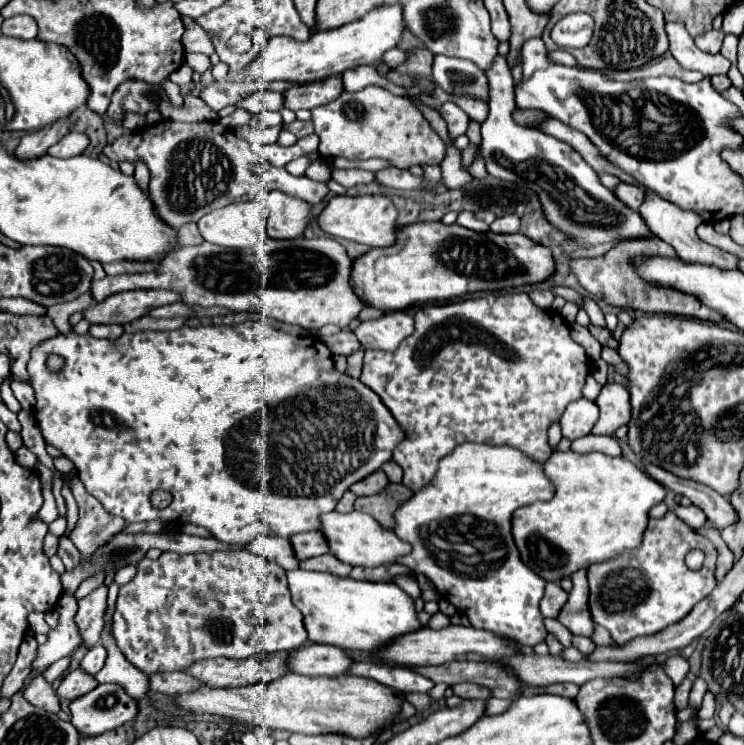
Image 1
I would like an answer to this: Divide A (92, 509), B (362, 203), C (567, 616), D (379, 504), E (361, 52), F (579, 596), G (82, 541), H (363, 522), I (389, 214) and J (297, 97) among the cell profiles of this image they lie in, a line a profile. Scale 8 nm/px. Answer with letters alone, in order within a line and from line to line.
A G
B I
C F
D
E
H
J

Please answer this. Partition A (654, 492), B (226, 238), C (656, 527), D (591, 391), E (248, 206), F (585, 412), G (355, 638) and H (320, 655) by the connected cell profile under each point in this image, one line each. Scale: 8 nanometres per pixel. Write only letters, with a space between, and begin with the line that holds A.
A
B E
C
D
F
G
H

